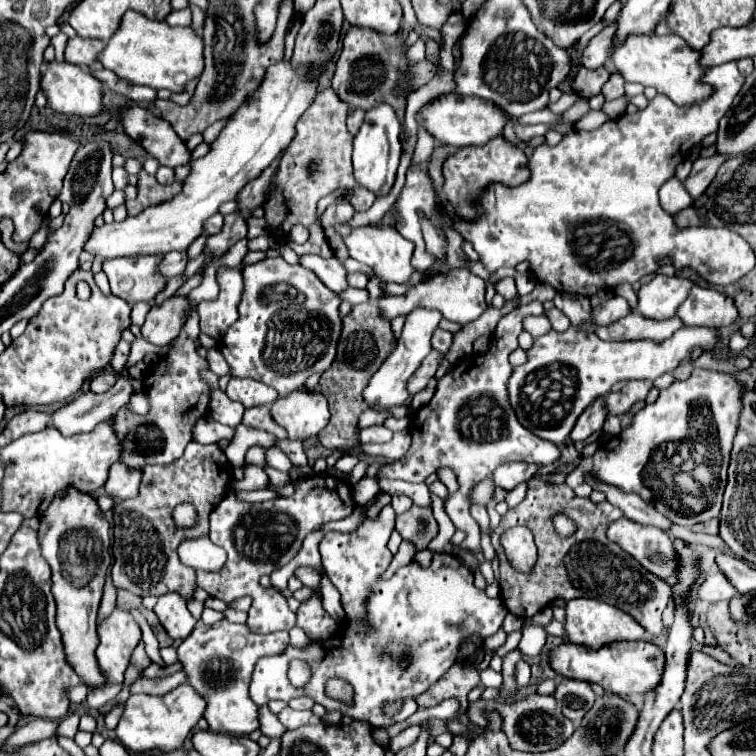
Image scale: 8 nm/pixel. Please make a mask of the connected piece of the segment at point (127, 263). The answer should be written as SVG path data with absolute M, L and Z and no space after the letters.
M118 257L104 259L102 271L108 275L112 293L124 301L154 301L166 281L158 273L162 257Z

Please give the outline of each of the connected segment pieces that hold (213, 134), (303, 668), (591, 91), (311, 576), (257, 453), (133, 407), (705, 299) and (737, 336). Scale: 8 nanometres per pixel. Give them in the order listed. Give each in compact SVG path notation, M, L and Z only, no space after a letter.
M222 119L208 126L202 133L204 141L209 143L214 141L214 139L218 137L220 131L224 128L224 125L226 125L226 121L228 121L228 119Z
M299 659L292 660L289 665L288 677L294 686L301 688L311 677L308 664Z
M580 67L576 73L576 79L574 79L574 91L582 97L594 97L600 93L600 89L608 81L608 77L610 77L610 73L606 67L600 67L600 69Z
M300 567L298 571L296 571L296 577L304 583L304 585L308 585L308 587L318 587L318 583L320 583L320 571L318 569L312 569L312 567Z
M258 445L250 447L246 451L246 457L244 457L244 465L242 467L248 467L248 465L258 465L262 469L268 467L268 463L266 463L266 449L264 447L258 447Z
M144 393L132 395L128 409L130 409L130 411L134 411L134 413L140 413L140 415L144 415L144 411L148 413L148 399L146 399L146 395L144 395Z
M694 287L676 315L686 327L726 327L736 321L736 311L734 299L726 293Z
M736 331L736 333L732 335L732 339L730 339L730 349L732 349L734 353L744 351L748 345L750 345L750 339L746 339L740 331Z

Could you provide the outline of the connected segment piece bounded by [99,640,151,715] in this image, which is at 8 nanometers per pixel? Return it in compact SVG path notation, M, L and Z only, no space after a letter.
M141 640L131 655L129 666L124 675L125 679L122 690L113 700L99 709L102 715L106 715L106 713L112 708L112 705L115 705L116 703L125 703L127 701L130 696L131 684L139 678L141 671L147 668L150 664L151 661L144 649L144 642Z

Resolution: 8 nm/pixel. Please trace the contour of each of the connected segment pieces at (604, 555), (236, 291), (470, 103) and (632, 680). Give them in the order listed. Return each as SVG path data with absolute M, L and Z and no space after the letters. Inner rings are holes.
M540 479L528 481L528 493L524 501L514 509L508 509L500 525L492 531L492 545L496 553L502 557L500 593L508 611L526 619L548 607L558 597L564 597L566 601L574 597L592 597L628 613L646 629L648 635L658 637L664 631L662 613L670 601L670 585L666 581L660 581L660 577L646 573L646 569L632 555L622 551L616 543L608 541L606 527L610 521L616 521L620 517L622 517L620 509L616 509L608 501L596 505L590 499L578 497L564 483L548 485L546 481ZM554 513L566 513L568 517L572 517L578 523L578 531L568 539L560 539L552 527ZM516 525L528 527L538 547L538 559L532 571L528 573L516 571L500 545L500 535Z
M220 267L218 271L220 295L214 301L202 301L198 305L200 313L200 331L210 335L214 341L220 341L226 329L238 317L238 303L244 289L242 269L240 267Z
M456 93L442 95L432 105L424 107L418 113L418 119L424 121L428 133L438 139L444 145L450 147L468 147L468 145L486 145L490 139L500 137L504 133L504 125L512 119L506 111L502 111L498 105L492 105L492 101L484 101L480 97L464 97Z
M616 641L604 645L600 651L588 651L580 645L564 643L550 653L550 665L562 677L600 683L606 691L616 695L632 695L652 691L660 685L660 673L664 673L664 651L646 641Z

